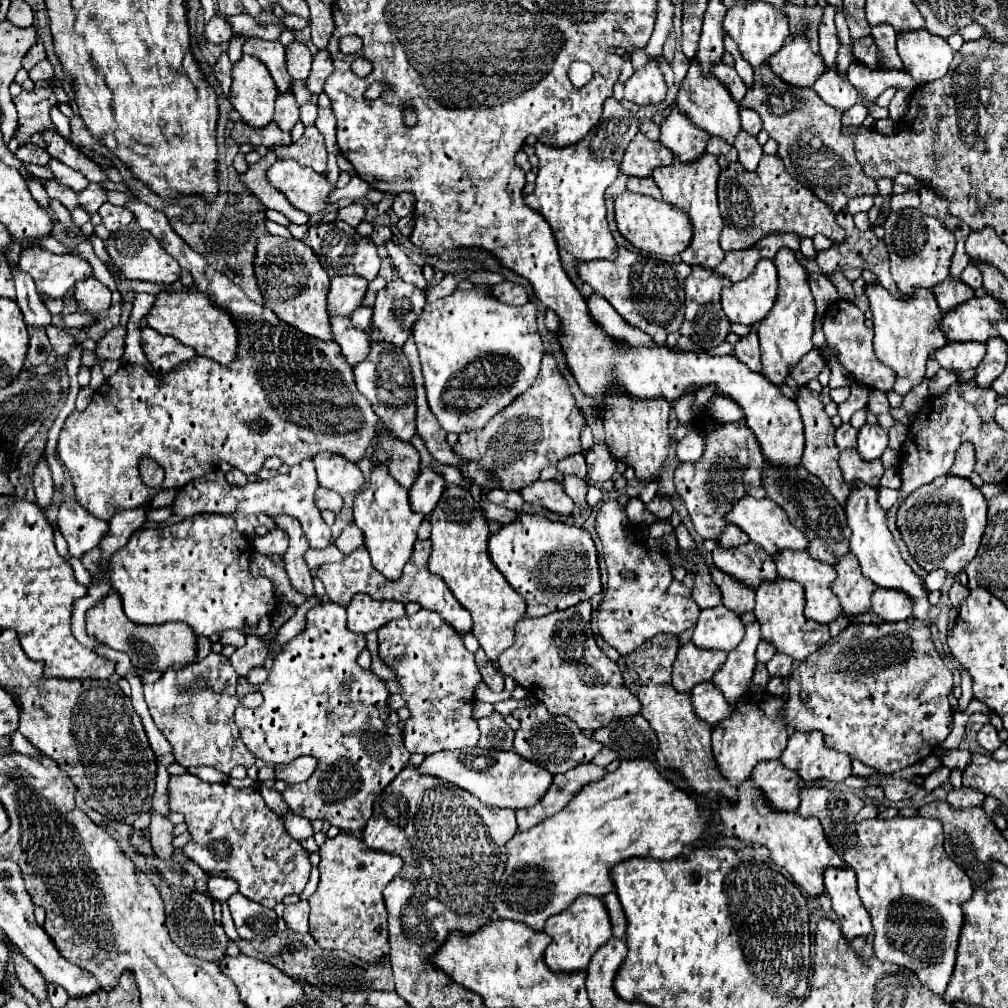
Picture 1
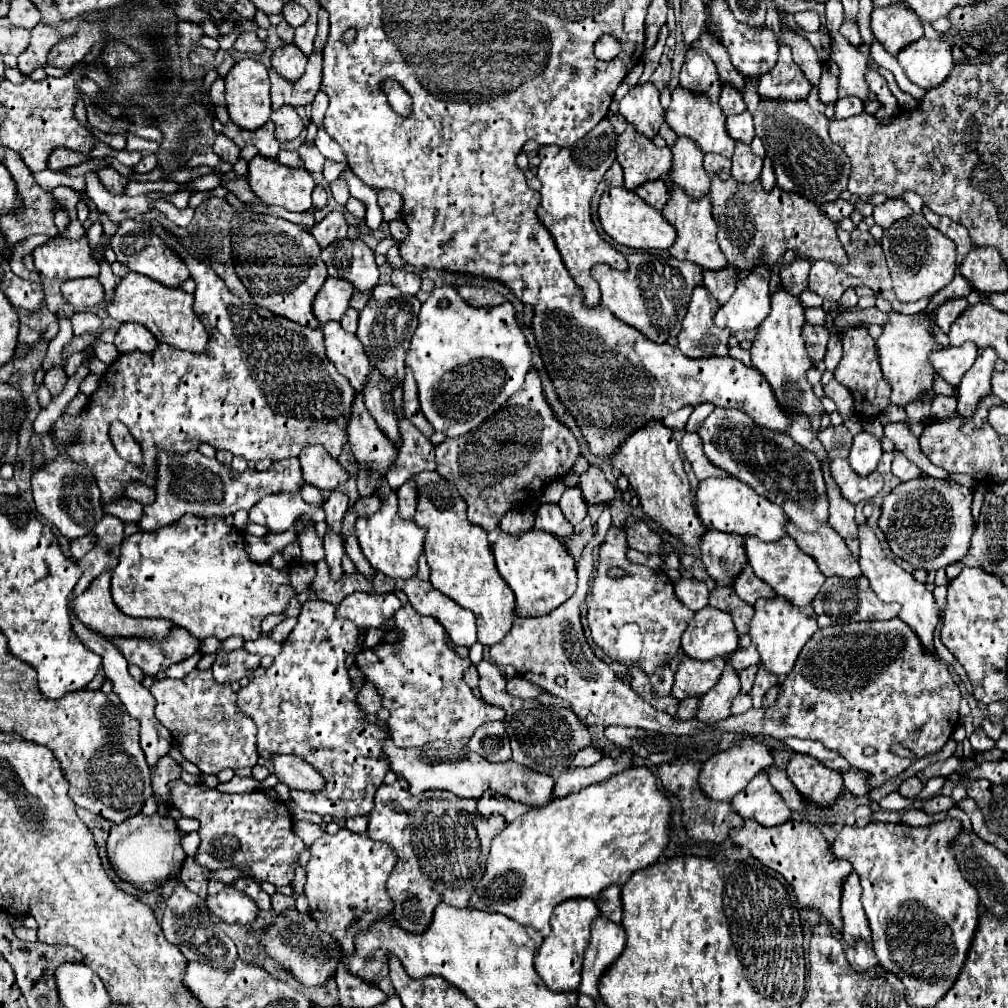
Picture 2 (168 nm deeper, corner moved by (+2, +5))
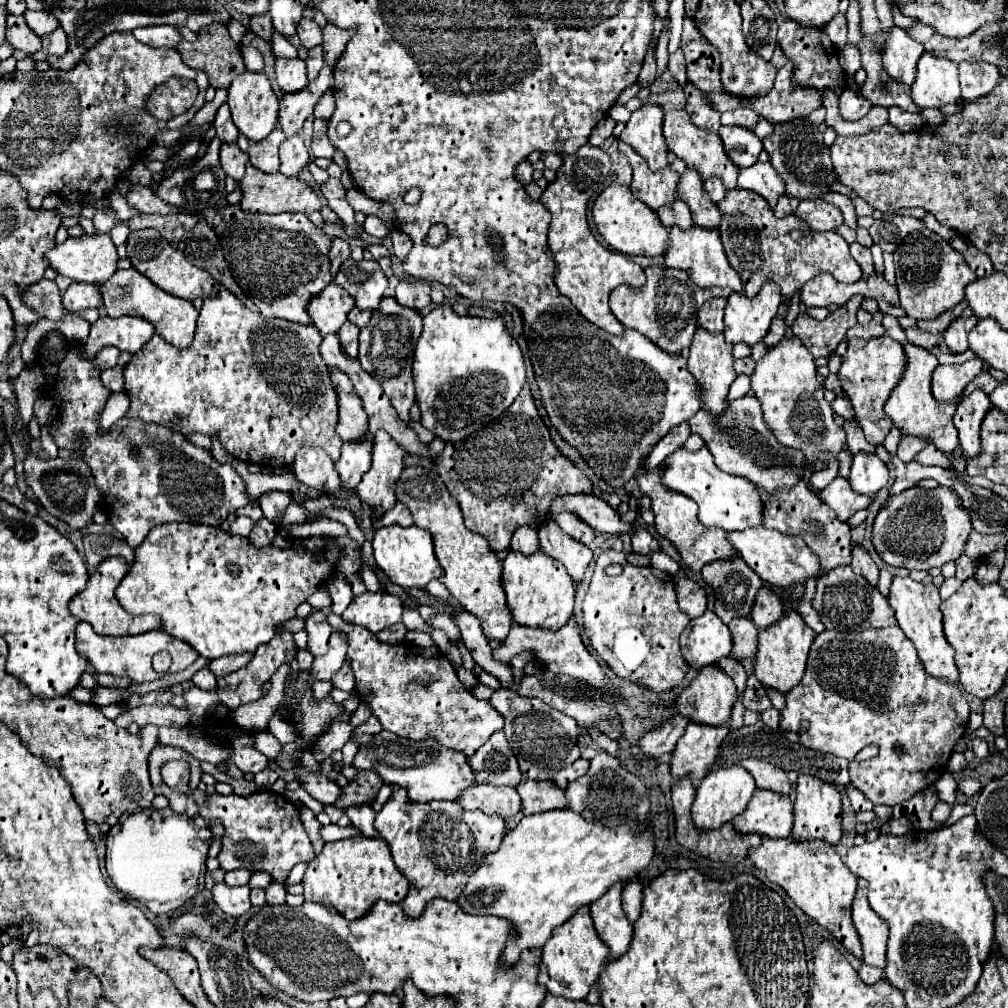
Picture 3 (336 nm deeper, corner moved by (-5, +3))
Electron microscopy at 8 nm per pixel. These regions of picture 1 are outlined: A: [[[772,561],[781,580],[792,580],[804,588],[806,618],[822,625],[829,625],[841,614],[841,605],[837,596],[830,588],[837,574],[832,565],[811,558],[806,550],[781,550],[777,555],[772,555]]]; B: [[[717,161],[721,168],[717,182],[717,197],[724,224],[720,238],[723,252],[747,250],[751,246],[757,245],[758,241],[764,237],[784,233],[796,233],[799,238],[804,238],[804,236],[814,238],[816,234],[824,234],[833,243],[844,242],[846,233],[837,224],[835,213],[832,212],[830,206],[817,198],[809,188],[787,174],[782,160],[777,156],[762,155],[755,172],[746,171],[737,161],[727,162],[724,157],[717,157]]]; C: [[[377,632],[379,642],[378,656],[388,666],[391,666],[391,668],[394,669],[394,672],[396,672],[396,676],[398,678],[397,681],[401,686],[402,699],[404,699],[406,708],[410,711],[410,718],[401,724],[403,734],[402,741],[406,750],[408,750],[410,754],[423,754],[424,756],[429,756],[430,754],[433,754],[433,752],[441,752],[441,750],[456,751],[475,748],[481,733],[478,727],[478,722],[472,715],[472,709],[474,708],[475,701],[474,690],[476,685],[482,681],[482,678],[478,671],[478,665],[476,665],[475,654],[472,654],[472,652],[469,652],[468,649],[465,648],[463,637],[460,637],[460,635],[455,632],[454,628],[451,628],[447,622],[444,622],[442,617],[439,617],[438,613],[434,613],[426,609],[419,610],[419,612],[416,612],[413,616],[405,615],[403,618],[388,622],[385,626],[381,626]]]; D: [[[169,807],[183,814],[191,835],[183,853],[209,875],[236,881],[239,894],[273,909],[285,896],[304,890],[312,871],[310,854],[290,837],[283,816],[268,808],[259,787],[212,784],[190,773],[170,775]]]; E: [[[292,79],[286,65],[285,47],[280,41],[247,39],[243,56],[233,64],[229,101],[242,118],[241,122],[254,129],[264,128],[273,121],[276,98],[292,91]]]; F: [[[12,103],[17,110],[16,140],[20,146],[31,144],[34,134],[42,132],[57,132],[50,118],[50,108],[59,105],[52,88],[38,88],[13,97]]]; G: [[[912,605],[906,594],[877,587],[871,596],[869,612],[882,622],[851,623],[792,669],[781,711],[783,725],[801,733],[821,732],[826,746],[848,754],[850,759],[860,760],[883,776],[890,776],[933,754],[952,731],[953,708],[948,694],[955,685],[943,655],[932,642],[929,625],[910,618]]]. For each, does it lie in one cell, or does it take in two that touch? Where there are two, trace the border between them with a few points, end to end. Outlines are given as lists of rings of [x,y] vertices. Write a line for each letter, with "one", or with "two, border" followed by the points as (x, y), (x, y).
A: one
B: one
C: one
D: one
E: two, border (243, 54), (252, 55), (266, 68), (274, 82), (278, 95)
F: one
G: two, border (909, 618), (898, 621), (882, 621)

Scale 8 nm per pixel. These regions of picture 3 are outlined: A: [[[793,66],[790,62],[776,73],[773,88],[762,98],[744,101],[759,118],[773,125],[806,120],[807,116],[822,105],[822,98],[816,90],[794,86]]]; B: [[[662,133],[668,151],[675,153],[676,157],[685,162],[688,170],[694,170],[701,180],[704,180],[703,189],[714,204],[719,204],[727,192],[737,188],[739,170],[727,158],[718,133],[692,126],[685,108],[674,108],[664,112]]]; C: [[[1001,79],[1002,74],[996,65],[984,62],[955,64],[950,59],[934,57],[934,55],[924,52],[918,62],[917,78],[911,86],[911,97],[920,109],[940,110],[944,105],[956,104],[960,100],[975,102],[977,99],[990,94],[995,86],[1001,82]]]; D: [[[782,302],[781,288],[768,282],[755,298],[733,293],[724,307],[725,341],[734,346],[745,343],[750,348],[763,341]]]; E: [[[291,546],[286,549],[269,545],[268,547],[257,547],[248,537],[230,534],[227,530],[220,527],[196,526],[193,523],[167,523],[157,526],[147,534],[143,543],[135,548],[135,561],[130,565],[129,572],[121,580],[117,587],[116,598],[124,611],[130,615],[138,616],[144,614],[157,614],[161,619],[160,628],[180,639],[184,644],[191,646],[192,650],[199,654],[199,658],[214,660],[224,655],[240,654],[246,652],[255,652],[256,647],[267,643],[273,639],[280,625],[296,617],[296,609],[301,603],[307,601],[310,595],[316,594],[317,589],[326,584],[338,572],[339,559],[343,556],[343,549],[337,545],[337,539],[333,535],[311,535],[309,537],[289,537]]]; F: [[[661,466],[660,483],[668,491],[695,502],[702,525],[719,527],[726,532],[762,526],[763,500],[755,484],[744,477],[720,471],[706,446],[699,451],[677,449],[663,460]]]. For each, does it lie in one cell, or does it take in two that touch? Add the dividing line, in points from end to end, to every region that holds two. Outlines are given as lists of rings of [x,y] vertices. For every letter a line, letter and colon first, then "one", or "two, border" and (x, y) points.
A: one
B: two, border (704, 180), (709, 177), (716, 177), (727, 191)
C: two, border (958, 64), (958, 83), (962, 99)
D: one
E: one
F: one

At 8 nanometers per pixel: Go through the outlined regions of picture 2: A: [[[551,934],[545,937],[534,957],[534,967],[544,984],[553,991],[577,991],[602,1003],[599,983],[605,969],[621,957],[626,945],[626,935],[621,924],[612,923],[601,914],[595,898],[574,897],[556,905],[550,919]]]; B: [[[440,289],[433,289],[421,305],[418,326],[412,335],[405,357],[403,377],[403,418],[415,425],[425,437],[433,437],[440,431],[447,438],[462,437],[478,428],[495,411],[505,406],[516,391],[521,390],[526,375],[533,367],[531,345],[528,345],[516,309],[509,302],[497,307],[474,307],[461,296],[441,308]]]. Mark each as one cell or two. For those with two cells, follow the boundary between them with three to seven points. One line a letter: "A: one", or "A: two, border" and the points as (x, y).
A: two, border (601, 915), (590, 925), (590, 935), (584, 949), (577, 990)
B: two, border (405, 366), (411, 370), (415, 378), (420, 411), (435, 430)

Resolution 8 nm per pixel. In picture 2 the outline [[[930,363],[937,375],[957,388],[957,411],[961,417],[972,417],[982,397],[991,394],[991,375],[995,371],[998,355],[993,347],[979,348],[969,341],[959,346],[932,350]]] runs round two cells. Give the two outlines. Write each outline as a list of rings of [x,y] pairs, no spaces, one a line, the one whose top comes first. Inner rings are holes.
[[[969,341],[959,346],[932,350],[930,363],[937,375],[957,388],[962,377],[974,365],[979,347]]]
[[[993,347],[979,348],[977,359],[957,385],[957,411],[961,417],[972,417],[982,397],[991,394],[991,375],[998,355]]]

